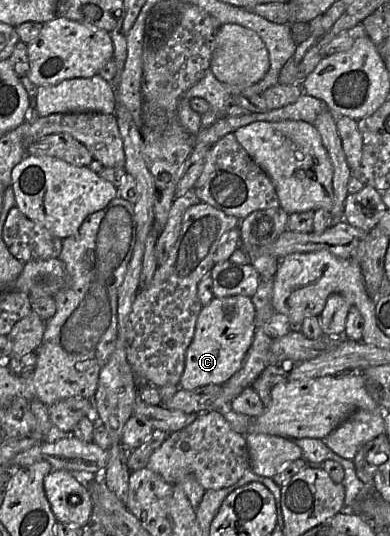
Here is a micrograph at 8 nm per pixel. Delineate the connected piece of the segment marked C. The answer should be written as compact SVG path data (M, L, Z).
M232 295L227 297L214 297L208 305L201 308L195 325L195 332L185 354L185 365L179 387L193 390L208 384L224 384L242 366L255 332L255 308L250 297L245 295Z

